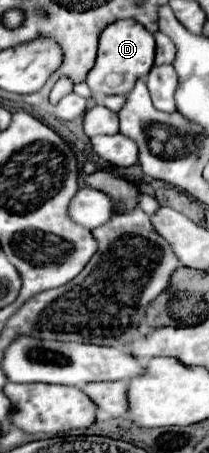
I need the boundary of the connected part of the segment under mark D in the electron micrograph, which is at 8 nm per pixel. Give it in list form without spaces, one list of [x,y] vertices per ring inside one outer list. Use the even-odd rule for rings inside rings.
[[[117,20],[105,28],[105,32],[99,36],[99,52],[97,62],[91,68],[87,76],[87,84],[93,90],[93,94],[129,94],[135,82],[153,66],[155,56],[155,38],[151,32],[147,32],[139,22],[135,20]]]

